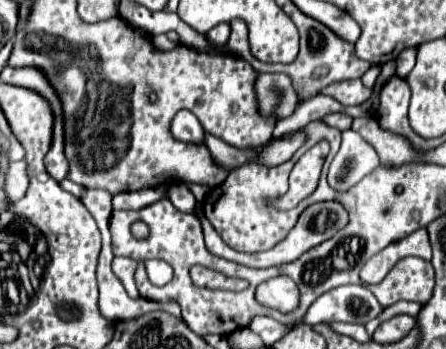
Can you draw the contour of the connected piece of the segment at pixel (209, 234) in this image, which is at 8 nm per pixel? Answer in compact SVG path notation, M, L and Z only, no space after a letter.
M320 201L320 203L314 203L314 205L310 205L310 207L306 207L302 211L302 215L298 217L294 229L290 229L290 233L280 243L276 243L272 249L260 251L260 253L240 253L240 251L234 251L234 249L226 247L224 241L222 241L222 238L218 235L214 227L212 227L211 223L205 217L200 219L200 221L206 247L212 255L218 255L218 257L228 259L228 261L234 261L234 263L242 263L246 267L274 267L274 265L290 263L294 259L298 259L302 253L306 253L308 249L316 247L318 243L326 241L326 239L330 239L338 229L342 229L346 225L348 213L346 213L346 209L338 201Z

